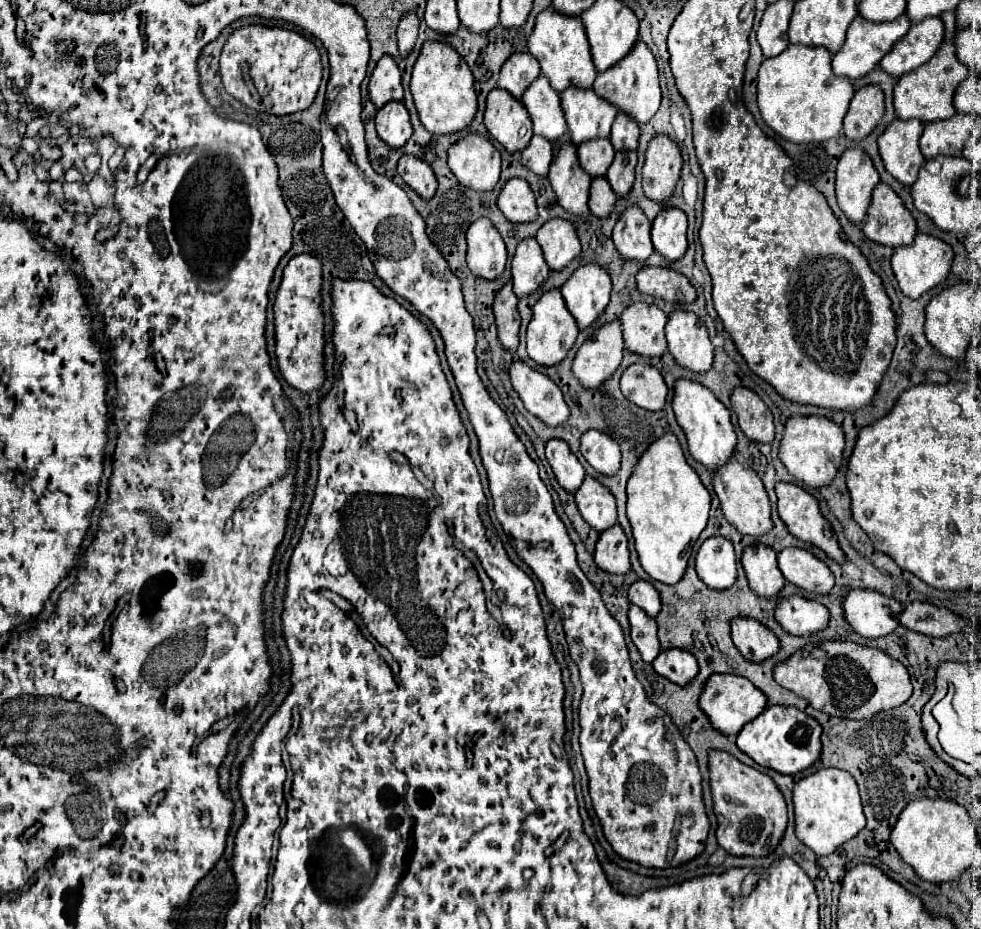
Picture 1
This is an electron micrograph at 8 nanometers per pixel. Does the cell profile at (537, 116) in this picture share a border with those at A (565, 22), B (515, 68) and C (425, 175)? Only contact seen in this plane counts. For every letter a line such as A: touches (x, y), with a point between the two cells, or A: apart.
A: touches (549, 82)
B: touches (528, 85)
C: apart

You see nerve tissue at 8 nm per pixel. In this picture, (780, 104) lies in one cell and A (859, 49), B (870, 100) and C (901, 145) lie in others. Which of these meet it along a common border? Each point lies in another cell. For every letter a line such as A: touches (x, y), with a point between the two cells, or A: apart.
A: touches (836, 73)
B: touches (846, 111)
C: apart

